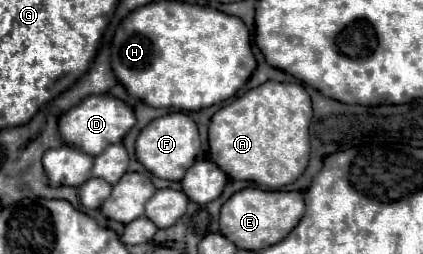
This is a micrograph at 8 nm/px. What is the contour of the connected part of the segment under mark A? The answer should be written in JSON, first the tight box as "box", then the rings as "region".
{"box":[209,81,311,189],"region":[[[267,81],[221,107],[209,125],[209,157],[229,177],[253,181],[265,189],[293,183],[307,167],[311,99],[299,83]]]}

